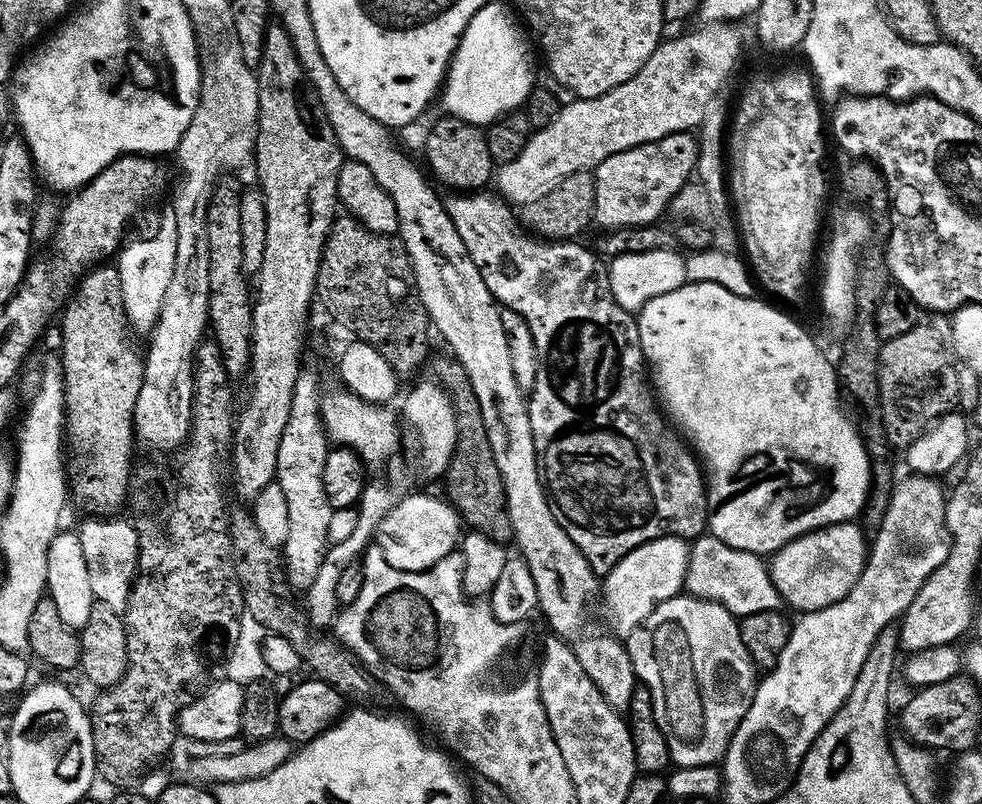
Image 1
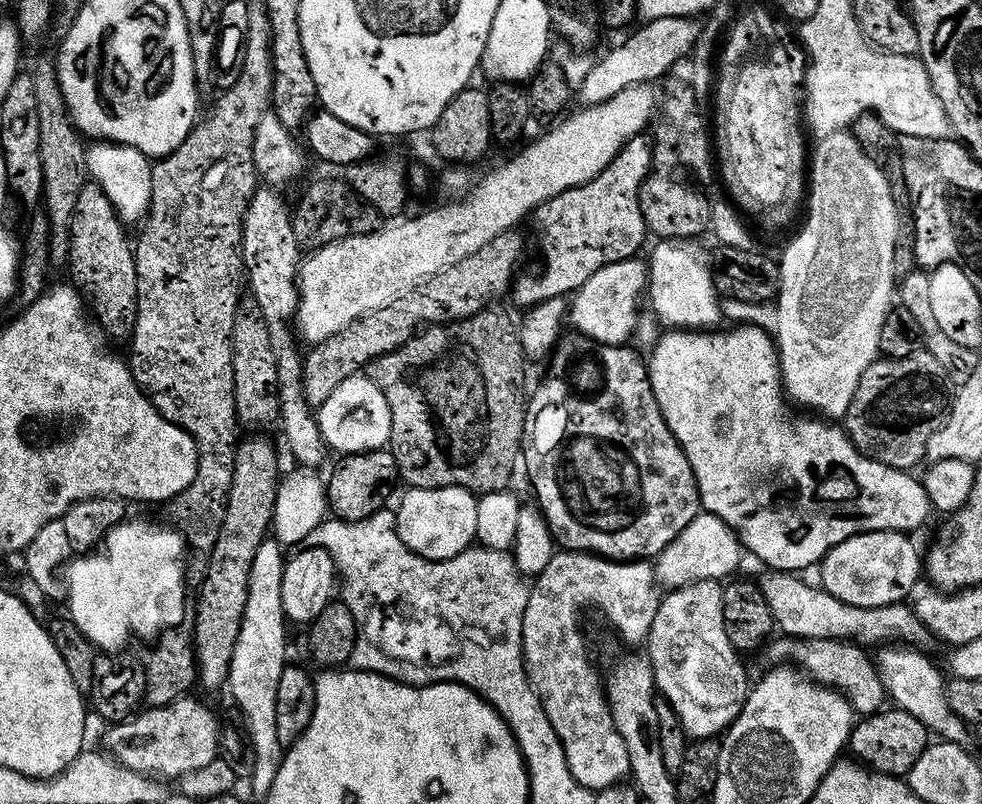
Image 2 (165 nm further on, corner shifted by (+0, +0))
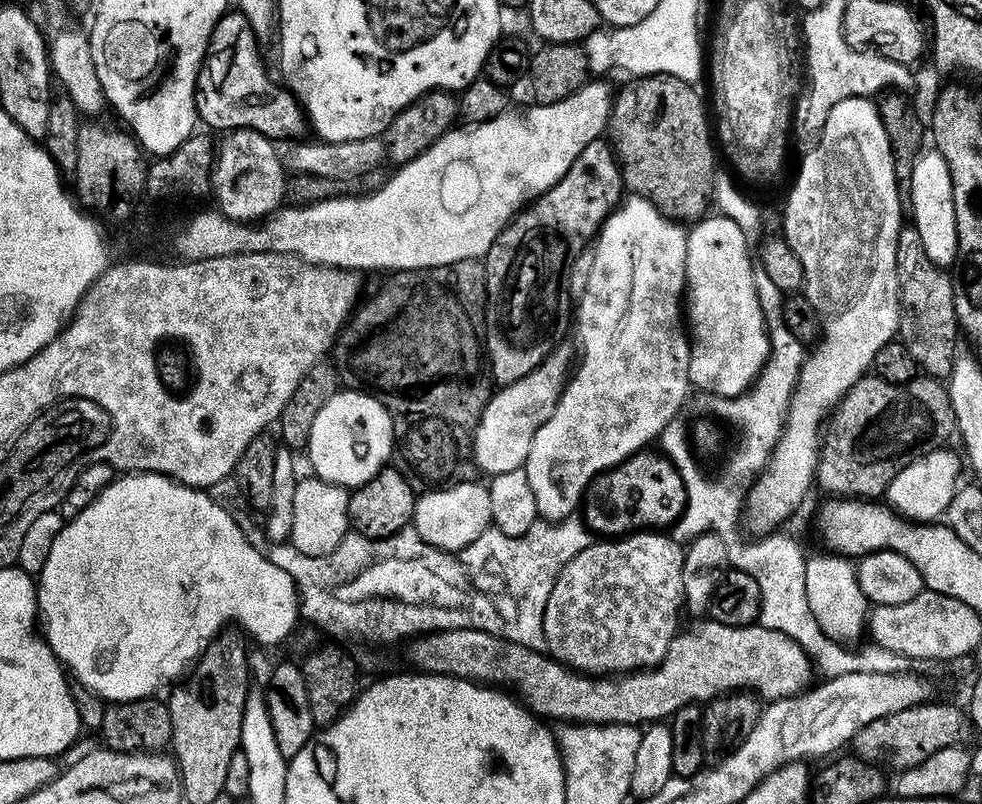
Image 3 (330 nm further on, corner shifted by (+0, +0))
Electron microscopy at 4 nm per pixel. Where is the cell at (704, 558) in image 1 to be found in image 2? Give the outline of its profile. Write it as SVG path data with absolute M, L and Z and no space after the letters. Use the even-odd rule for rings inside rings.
M770 570L759 585L771 608L773 623L783 635L795 639L843 639L855 640L863 645L892 642L898 638L901 643L924 646L932 640L931 632L916 616L907 603L887 604L882 607L856 607L834 598L823 588L810 586L795 573Z

